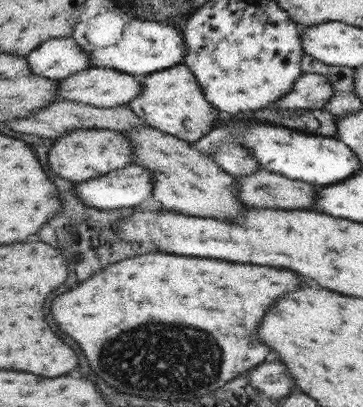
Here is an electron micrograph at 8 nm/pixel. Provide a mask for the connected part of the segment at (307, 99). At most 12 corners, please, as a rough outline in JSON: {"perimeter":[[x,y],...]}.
{"perimeter":[[302,73],[275,109],[325,109],[333,96],[329,79]]}

